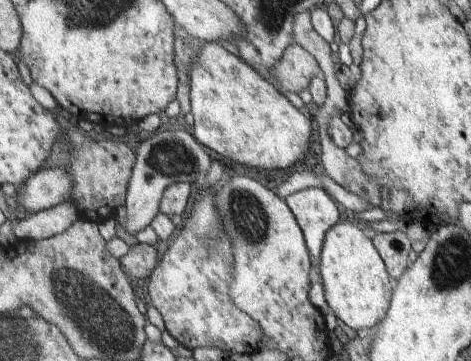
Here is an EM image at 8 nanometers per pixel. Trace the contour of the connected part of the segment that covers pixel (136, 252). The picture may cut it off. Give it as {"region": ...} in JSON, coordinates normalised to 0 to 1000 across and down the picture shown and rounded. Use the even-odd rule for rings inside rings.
{"region":[[[293,676],[280,679],[280,690],[272,706],[255,717],[261,742],[278,773],[310,773],[321,767],[335,726],[335,690],[327,676]]]}

